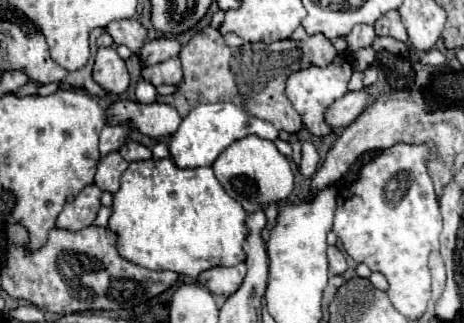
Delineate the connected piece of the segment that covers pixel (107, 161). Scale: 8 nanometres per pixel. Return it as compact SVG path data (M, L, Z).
M115 151L105 155L99 165L97 165L97 173L95 173L95 185L101 191L109 191L109 193L117 193L119 189L119 181L121 175L125 173L125 169L129 167L129 163Z

